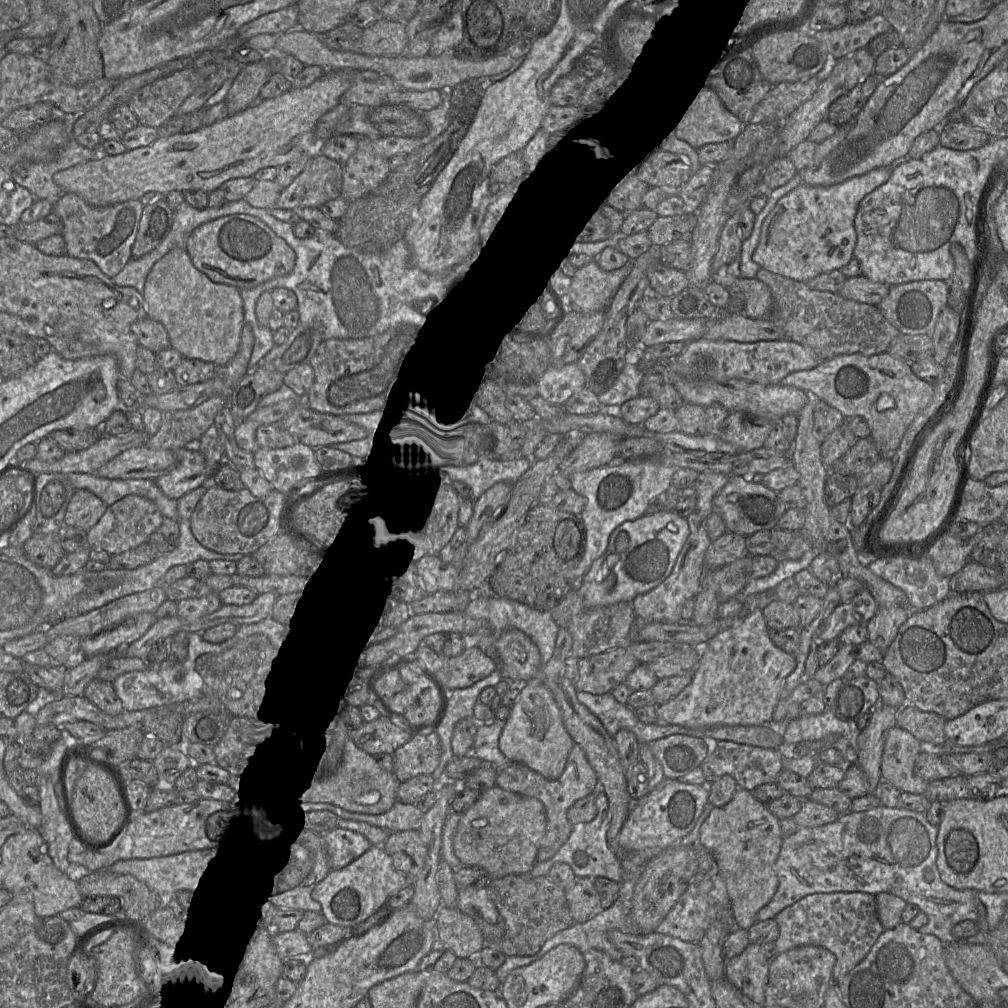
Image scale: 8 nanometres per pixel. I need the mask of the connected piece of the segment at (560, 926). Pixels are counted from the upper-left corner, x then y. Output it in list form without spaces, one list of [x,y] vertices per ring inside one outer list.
[[[509,874],[490,879],[486,888],[505,923],[505,934],[499,945],[486,946],[502,952],[506,957],[534,955],[547,940],[574,923],[565,890],[552,883],[547,876],[532,878]]]

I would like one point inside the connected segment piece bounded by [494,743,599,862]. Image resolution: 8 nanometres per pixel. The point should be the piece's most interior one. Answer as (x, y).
(578, 779)

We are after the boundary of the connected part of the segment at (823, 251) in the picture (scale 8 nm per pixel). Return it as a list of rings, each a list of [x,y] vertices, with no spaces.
[[[883,166],[831,186],[800,184],[781,197],[762,222],[753,261],[770,272],[801,282],[840,270],[854,257],[857,242],[854,218],[859,202],[885,183],[891,172],[891,166]]]

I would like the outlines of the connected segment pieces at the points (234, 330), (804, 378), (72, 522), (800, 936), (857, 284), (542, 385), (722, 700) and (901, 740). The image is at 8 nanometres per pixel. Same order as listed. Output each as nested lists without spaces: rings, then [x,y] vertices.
[[[175,247],[153,265],[145,281],[143,299],[146,317],[165,327],[170,347],[179,351],[183,357],[222,366],[237,353],[245,324],[241,290],[235,286],[213,282],[193,265],[186,247]]]
[[[888,352],[873,355],[841,354],[825,360],[809,370],[788,374],[780,382],[821,399],[839,410],[845,418],[861,416],[867,421],[879,454],[892,458],[914,418],[931,402],[934,386],[917,377],[910,363]]]
[[[87,489],[76,490],[64,517],[66,528],[88,531],[100,520],[108,506]]]
[[[864,892],[810,894],[783,909],[774,920],[779,927],[779,936],[775,941],[776,953],[800,946],[827,949],[836,957],[832,972],[832,983],[836,984],[867,956],[884,931],[877,916],[875,896]]]
[[[859,275],[847,278],[838,293],[846,299],[878,305],[888,295],[891,286],[873,282],[865,276]]]
[[[577,362],[563,366],[550,365],[536,381],[537,396],[562,405],[576,391],[585,387],[585,376]]]
[[[755,609],[736,625],[717,634],[700,648],[701,655],[693,671],[692,682],[677,696],[657,706],[657,724],[703,728],[715,725],[768,725],[778,704],[784,680],[797,667],[795,655],[777,647],[771,640],[763,609]]]
[[[893,727],[886,738],[882,762],[882,781],[888,782],[901,792],[924,794],[929,782],[914,771],[915,761],[926,744],[910,732]]]

